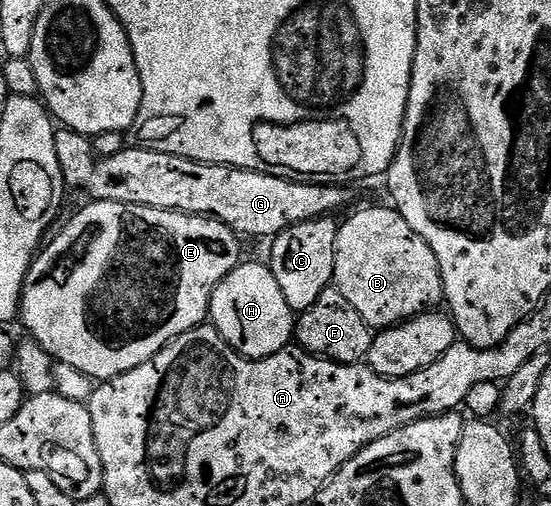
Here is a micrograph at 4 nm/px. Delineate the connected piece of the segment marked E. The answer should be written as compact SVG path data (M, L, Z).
M90 201L88 205L83 207L57 235L54 233L33 259L33 266L29 269L29 275L25 277L25 291L21 294L19 322L25 325L24 333L34 338L43 348L47 348L47 352L60 365L75 368L94 380L108 380L139 368L139 364L151 360L168 342L173 342L179 336L183 336L183 332L195 329L209 318L209 305L215 288L243 261L242 239L218 218L204 218L184 214L178 210L160 210L118 202Z

